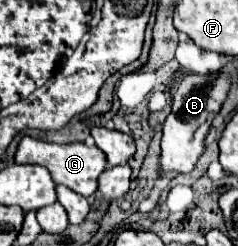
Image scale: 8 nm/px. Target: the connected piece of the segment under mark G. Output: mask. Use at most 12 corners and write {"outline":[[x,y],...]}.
{"outline":[[24,136],[16,164],[48,168],[56,184],[92,196],[106,158],[84,142]]}

